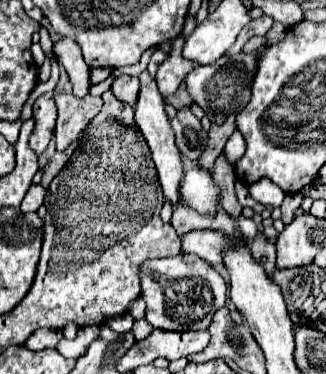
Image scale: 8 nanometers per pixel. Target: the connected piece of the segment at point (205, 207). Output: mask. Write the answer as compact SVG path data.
M190 164L180 184L180 204L194 208L202 216L214 218L220 210L220 200L220 186L214 182L212 172L202 170L198 164Z

